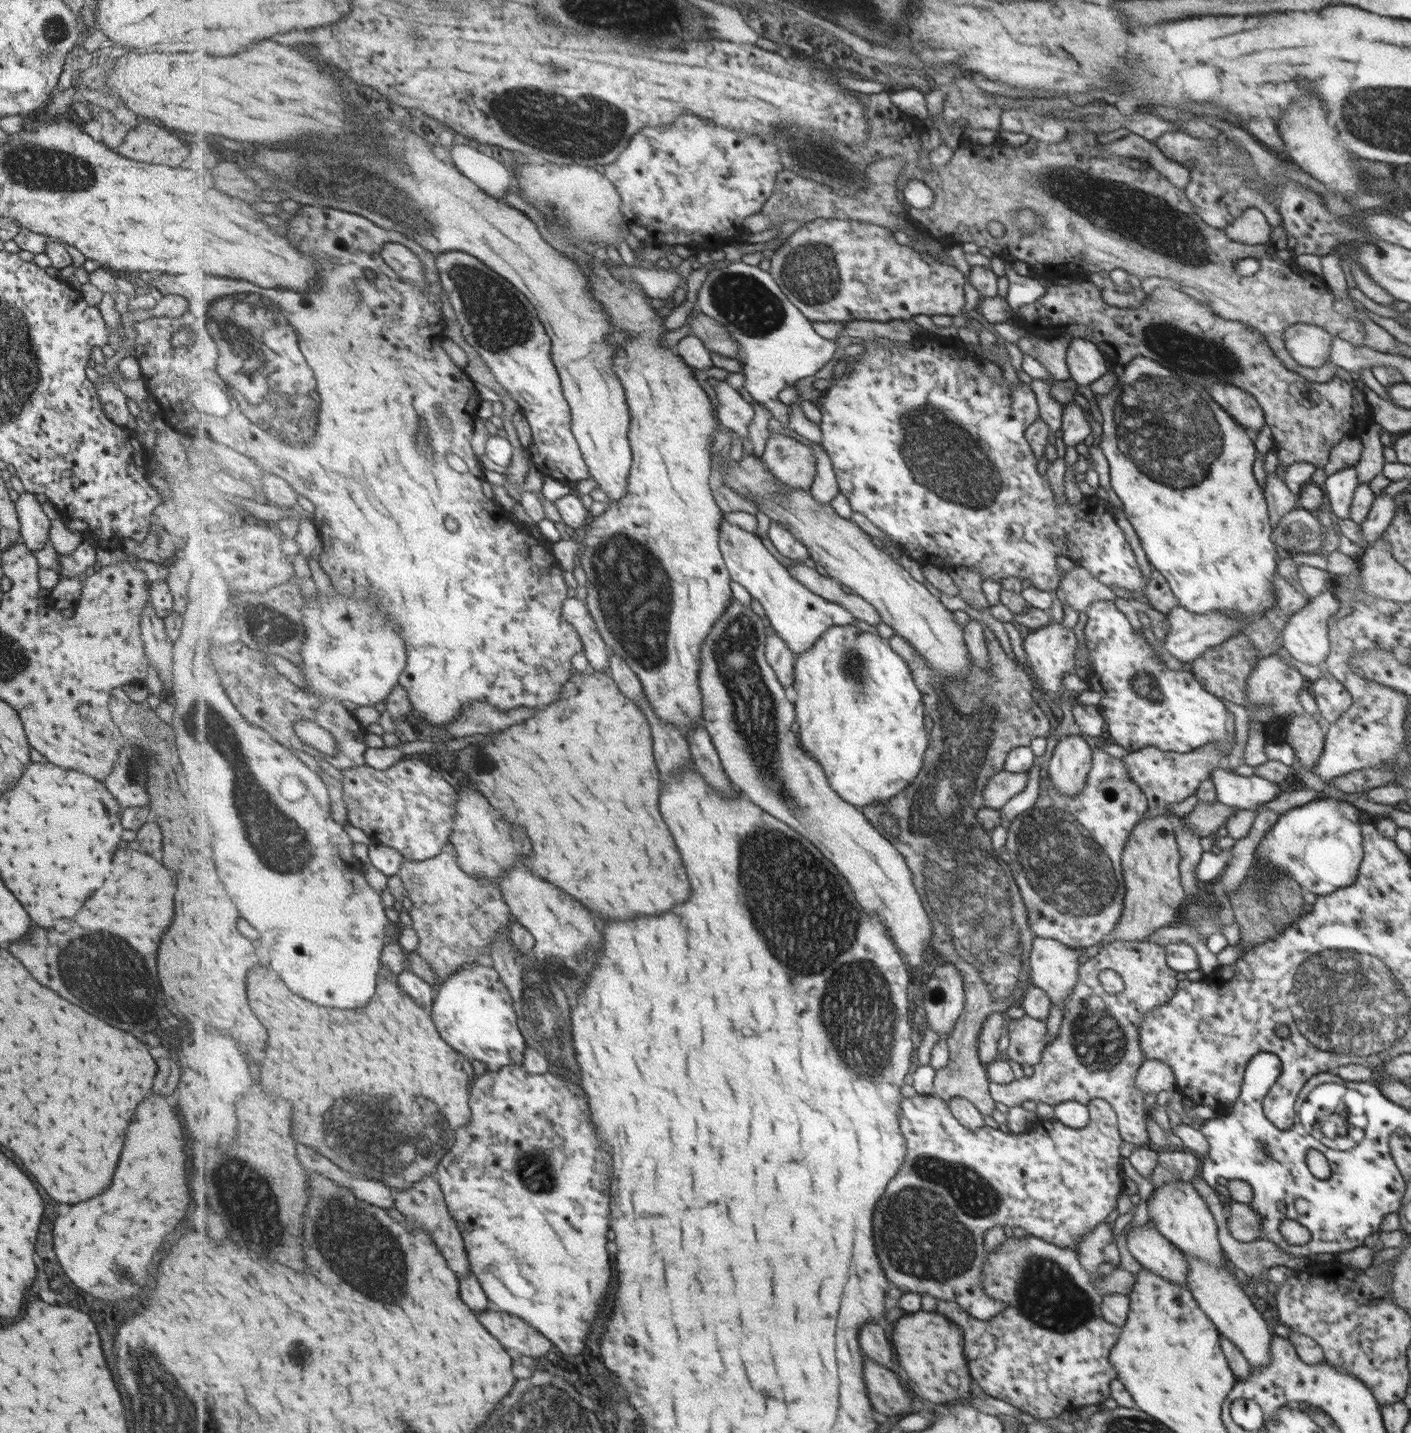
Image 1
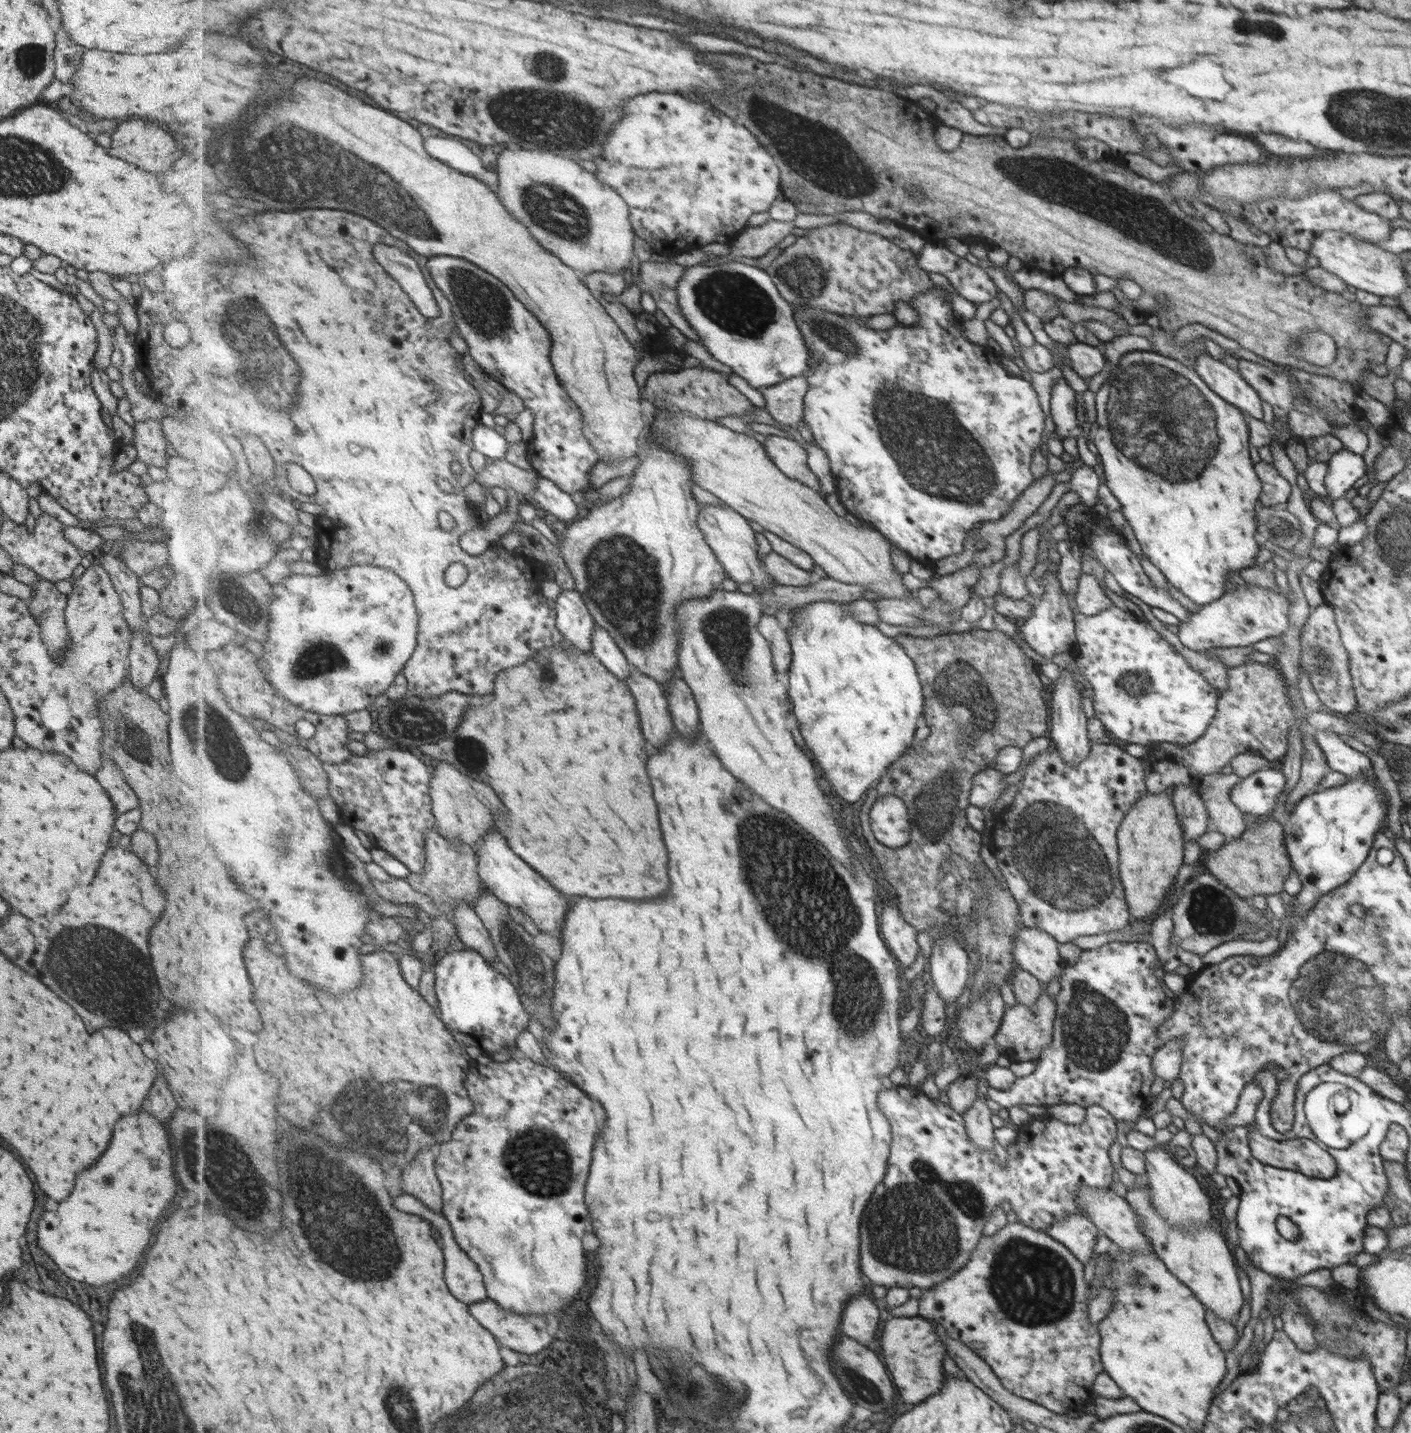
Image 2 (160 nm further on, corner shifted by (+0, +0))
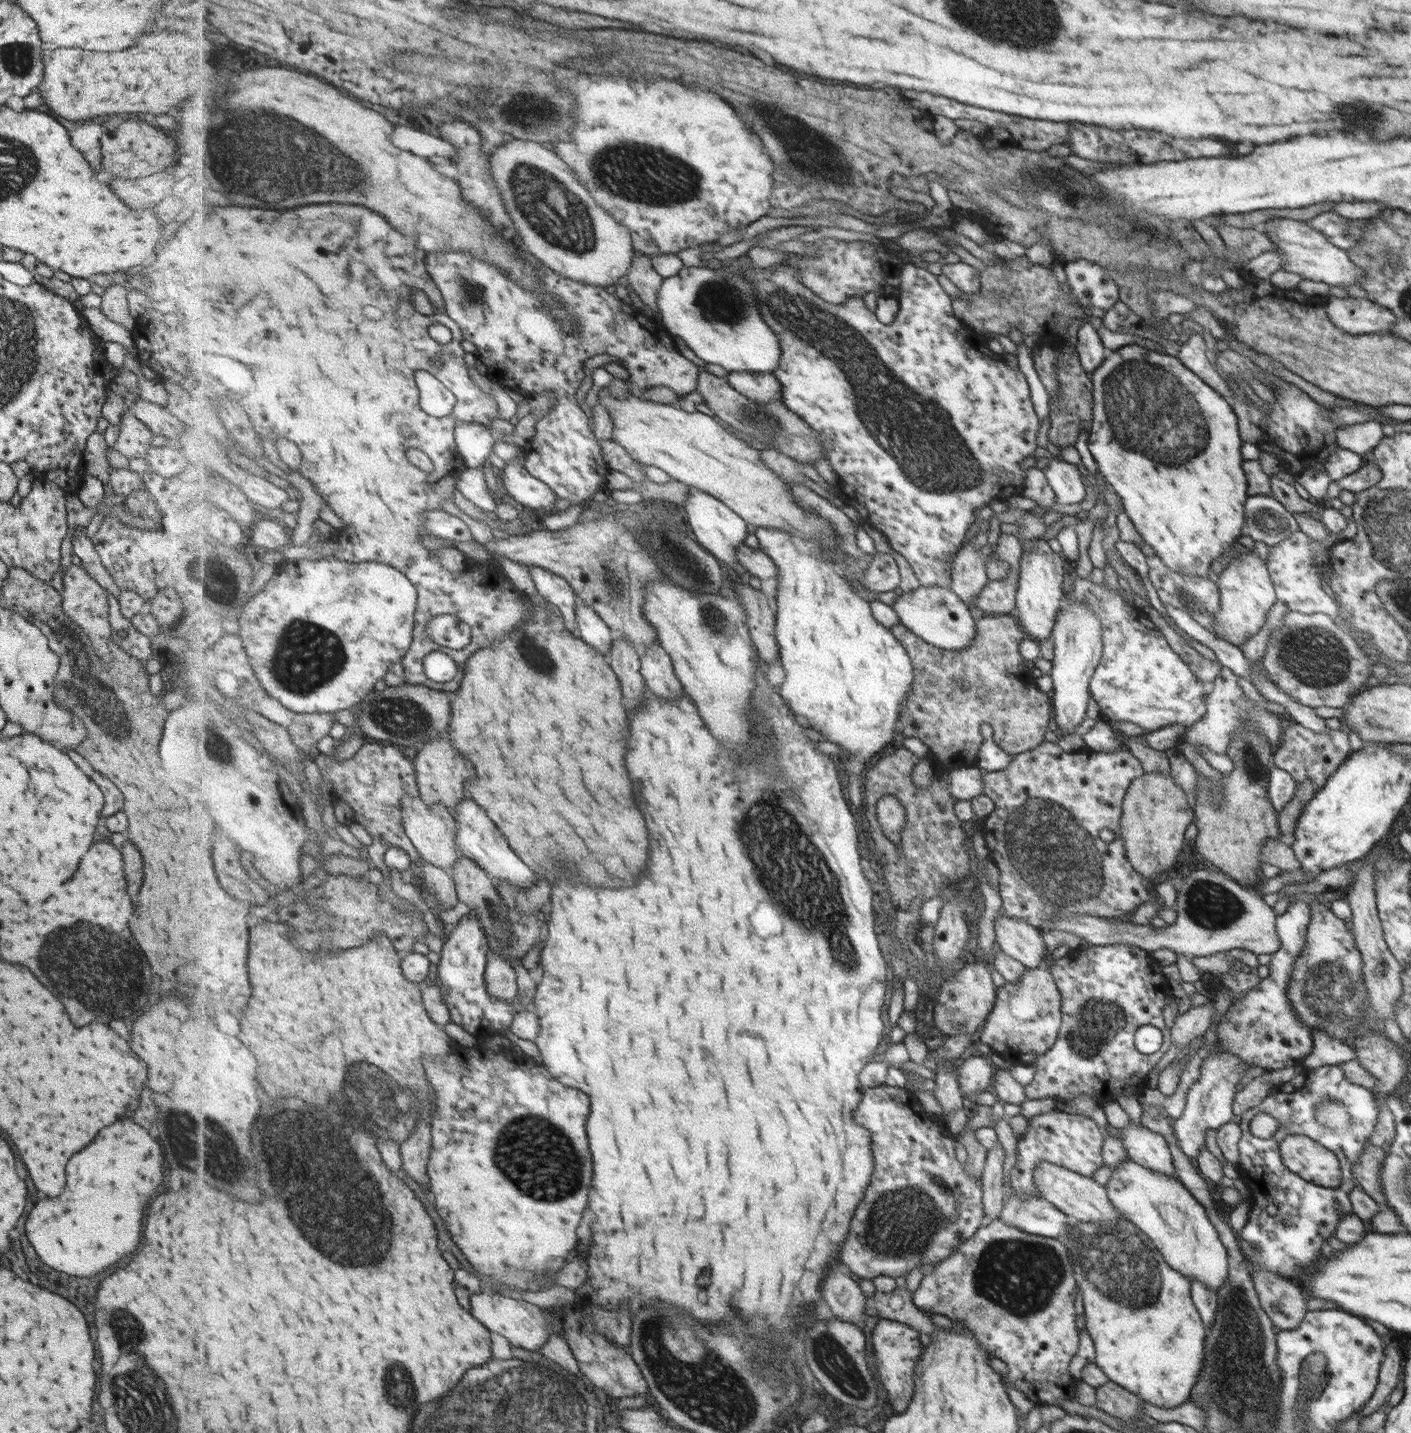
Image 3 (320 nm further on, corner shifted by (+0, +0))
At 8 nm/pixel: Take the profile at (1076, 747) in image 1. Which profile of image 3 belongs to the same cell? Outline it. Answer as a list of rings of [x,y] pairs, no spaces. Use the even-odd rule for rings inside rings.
[[[1068,594],[1060,598],[1060,611],[1057,611],[1056,623],[1053,623],[1051,632],[1053,659],[1048,675],[1052,680],[1053,712],[1056,714],[1053,716],[1053,722],[1055,728],[1061,730],[1063,734],[1075,734],[1073,729],[1084,719],[1087,700],[1090,698],[1087,683],[1100,660],[1101,654],[1101,629],[1099,627],[1100,620],[1096,614],[1081,601],[1069,599]]]

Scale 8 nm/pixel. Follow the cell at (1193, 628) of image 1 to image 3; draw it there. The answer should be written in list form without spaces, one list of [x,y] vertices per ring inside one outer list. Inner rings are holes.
[[[1252,550],[1250,553],[1240,553],[1229,559],[1227,566],[1213,578],[1218,587],[1218,612],[1214,613],[1214,632],[1217,638],[1239,646],[1248,636],[1255,634],[1262,626],[1265,615],[1275,602],[1275,586],[1266,563],[1257,557]]]

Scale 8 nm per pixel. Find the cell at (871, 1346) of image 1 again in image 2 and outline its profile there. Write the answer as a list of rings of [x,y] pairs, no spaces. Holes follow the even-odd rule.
[[[866,1295],[855,1296],[845,1306],[843,1333],[861,1342],[866,1348],[871,1348],[873,1352],[879,1350],[879,1346],[875,1346],[875,1342],[872,1342],[877,1332],[877,1322],[879,1322],[877,1307]]]

